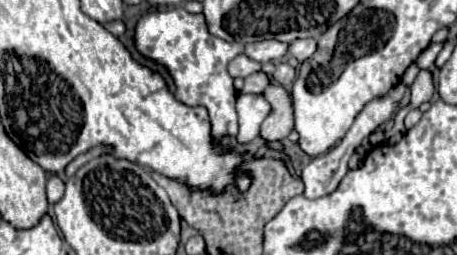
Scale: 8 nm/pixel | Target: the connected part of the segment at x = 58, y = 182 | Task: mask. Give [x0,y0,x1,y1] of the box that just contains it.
[46,175,64,205]

